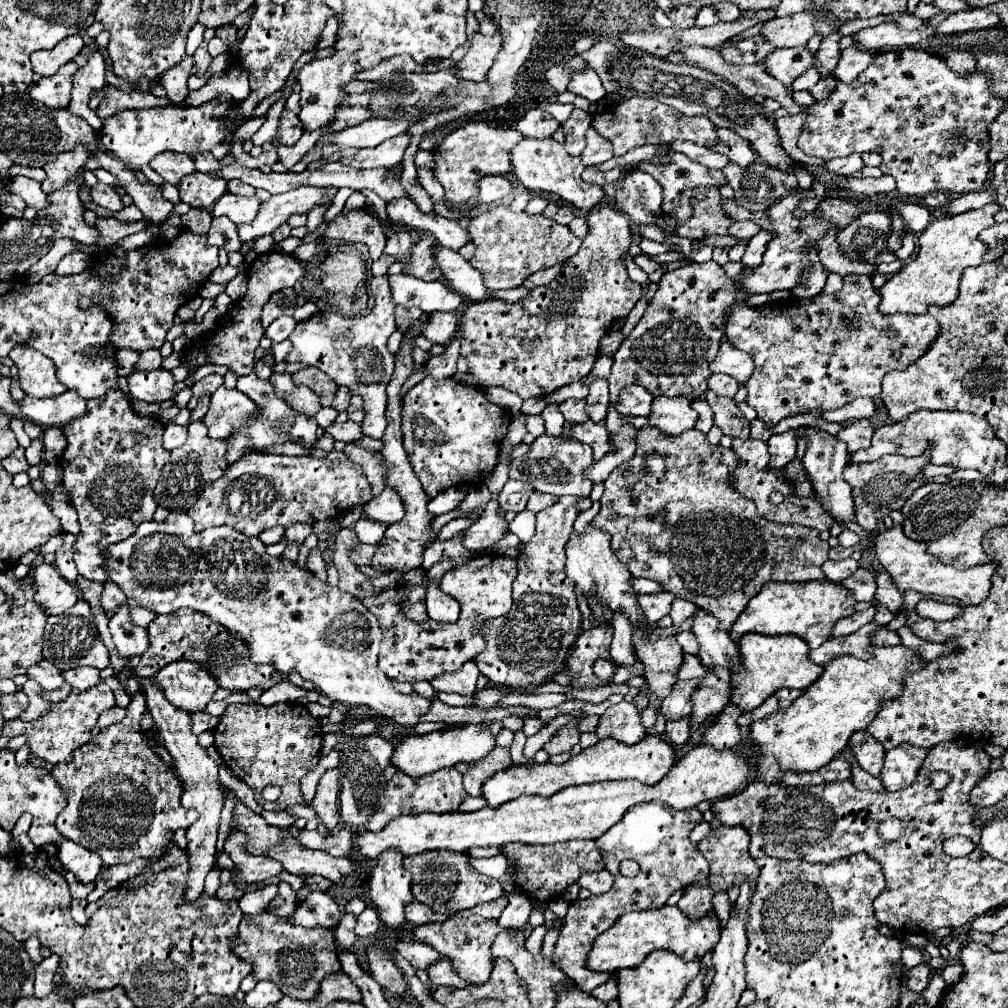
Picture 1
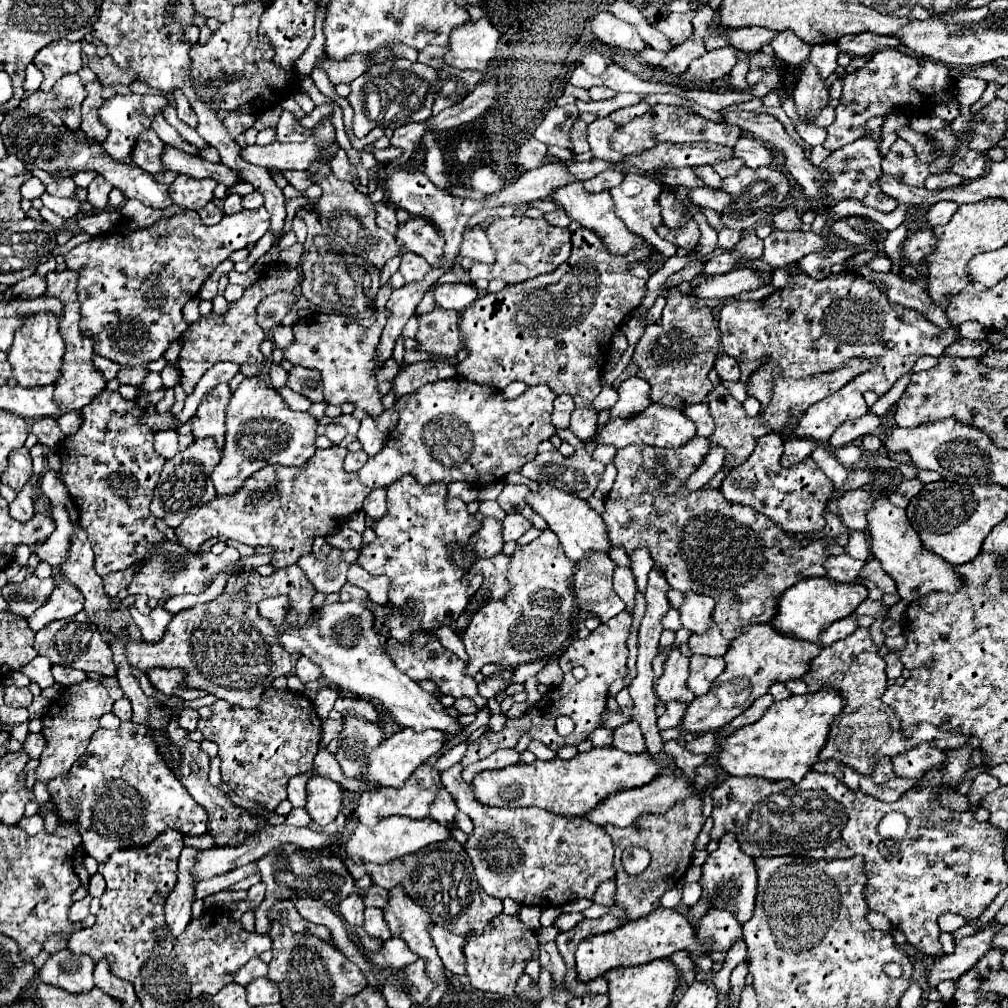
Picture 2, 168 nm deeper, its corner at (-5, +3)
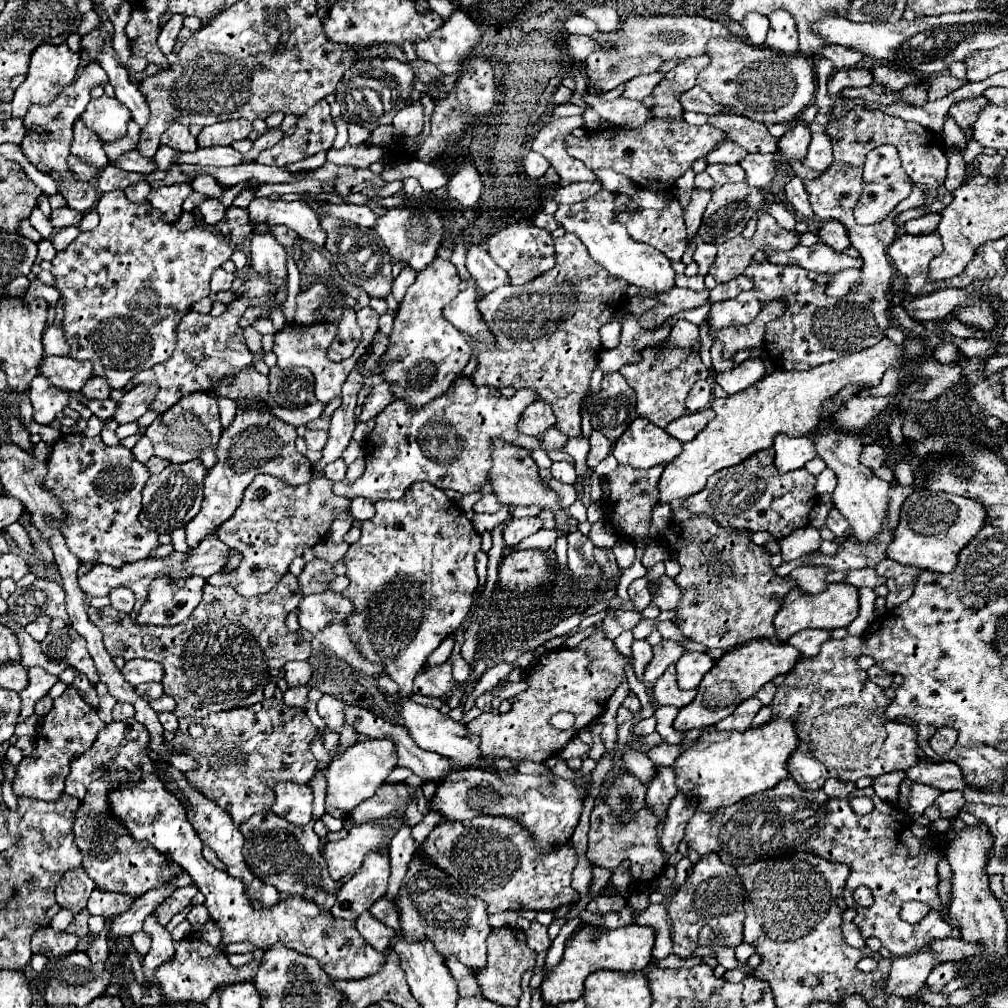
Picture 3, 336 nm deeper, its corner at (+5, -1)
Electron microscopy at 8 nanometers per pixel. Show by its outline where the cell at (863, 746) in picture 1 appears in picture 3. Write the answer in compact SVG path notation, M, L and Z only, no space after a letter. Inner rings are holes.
M890 772L890 774L882 774L882 776L878 776L878 778L874 778L874 784L872 784L872 788L874 788L874 792L882 798L882 800L886 800L886 802L896 802L896 798L898 798L898 786L900 786L900 782L904 780L904 772Z

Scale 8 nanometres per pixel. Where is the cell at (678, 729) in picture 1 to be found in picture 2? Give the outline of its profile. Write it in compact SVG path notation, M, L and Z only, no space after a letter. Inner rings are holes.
M670 740L670 742L666 742L666 750L672 752L672 758L676 760L678 768L682 770L682 774L684 774L688 780L694 780L696 768L708 760L708 756L696 756L696 754L692 754L692 752L688 752L688 750L684 748L684 742L680 742L680 740Z

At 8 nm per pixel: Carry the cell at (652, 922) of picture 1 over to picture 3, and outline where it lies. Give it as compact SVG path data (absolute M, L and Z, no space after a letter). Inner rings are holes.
M580 926L566 940L564 956L554 972L550 972L542 982L542 998L546 1004L556 1006L558 1002L576 1000L584 994L584 980L588 974L596 970L644 970L652 960L652 946L654 946L656 930L650 926L622 926L616 930L594 928L594 926Z

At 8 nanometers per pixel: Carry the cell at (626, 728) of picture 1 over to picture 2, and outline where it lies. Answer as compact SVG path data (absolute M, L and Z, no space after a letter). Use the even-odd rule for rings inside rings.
M630 720L628 724L614 730L614 746L628 754L644 754L646 752L644 736L642 736L636 720Z

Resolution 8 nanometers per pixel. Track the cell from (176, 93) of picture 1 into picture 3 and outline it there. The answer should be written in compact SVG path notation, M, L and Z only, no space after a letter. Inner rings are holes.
M172 122L168 130L162 134L162 144L168 144L180 152L194 152L198 150L196 136L190 134L190 130L178 122Z

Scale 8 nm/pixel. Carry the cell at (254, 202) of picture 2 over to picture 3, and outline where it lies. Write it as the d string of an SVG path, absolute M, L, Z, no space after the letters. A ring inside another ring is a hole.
M254 198L248 206L250 222L256 228L258 224L284 224L298 232L300 238L306 238L318 246L324 244L326 232L318 226L316 212L306 202L284 202L284 200L270 200L270 198Z

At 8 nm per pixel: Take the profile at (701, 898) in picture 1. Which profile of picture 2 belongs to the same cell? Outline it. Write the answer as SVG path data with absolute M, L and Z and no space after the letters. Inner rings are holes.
M710 908L708 914L698 922L696 936L700 940L710 938L712 944L704 944L702 948L708 948L710 952L728 952L734 942L742 940L742 926L734 918L734 914L726 910Z

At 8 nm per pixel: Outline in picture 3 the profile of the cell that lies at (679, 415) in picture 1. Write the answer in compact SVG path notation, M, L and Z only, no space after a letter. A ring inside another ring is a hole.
M638 416L616 440L612 454L620 464L630 464L632 468L652 468L660 462L674 460L680 452L680 440L650 420Z

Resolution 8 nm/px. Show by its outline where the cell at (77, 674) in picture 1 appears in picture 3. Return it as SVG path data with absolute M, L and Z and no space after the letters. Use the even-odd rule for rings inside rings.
M34 666L28 670L28 676L30 676L30 684L26 690L22 690L22 712L18 716L18 722L24 722L26 718L30 718L34 714L34 704L48 694L48 690L60 680L58 676L52 676L48 674L44 668L40 666Z

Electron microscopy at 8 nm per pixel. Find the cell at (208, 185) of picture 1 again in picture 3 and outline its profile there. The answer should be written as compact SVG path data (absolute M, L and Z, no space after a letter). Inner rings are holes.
M178 182L172 186L158 186L152 188L148 194L148 202L162 212L162 220L176 222L182 216L182 204L192 194L190 182Z

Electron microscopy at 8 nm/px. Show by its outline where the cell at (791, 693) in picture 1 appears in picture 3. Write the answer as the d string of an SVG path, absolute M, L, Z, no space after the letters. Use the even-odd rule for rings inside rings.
M768 682L766 686L762 686L762 688L756 692L756 698L758 698L762 704L770 704L770 702L774 700L774 698L772 698L774 694L776 694L776 686L774 686L774 682Z

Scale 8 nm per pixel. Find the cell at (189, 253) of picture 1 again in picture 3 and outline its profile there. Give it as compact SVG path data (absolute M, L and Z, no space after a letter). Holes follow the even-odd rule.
M112 190L102 194L102 198L98 200L98 214L100 214L100 224L90 230L90 232L82 232L66 250L58 252L52 260L52 274L56 276L56 288L60 290L62 298L64 298L64 334L66 334L66 342L70 344L70 356L74 360L90 360L94 364L94 376L106 376L110 380L110 384L114 384L114 388L124 388L128 384L128 378L136 376L140 370L152 368L154 364L166 360L166 356L170 356L170 352L174 352L174 328L178 324L178 320L190 310L190 306L208 296L210 292L210 276L212 272L222 266L234 252L234 244L222 236L220 232L214 232L210 228L204 226L196 226L192 230L180 232L174 224L164 222L160 210L152 208L148 202L132 202L126 198L126 194L122 190Z

